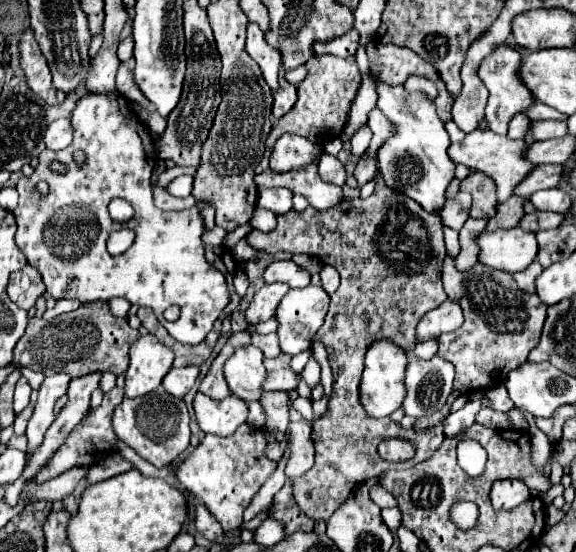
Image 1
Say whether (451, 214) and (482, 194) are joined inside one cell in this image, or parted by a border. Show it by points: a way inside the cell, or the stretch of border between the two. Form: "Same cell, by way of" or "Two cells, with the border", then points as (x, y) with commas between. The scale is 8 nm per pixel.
Two cells, with the border (466, 193), (471, 194), (471, 196), (473, 197), (473, 201), (471, 201), (471, 209), (469, 209), (470, 218)

